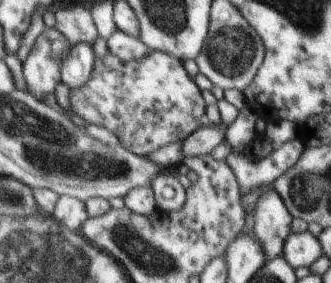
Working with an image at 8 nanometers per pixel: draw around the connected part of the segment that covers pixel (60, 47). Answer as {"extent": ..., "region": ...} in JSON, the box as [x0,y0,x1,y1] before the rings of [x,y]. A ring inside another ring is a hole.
{"extent":[22,26,70,102],"region":[[[46,26],[44,32],[34,41],[22,67],[27,89],[36,99],[43,102],[45,96],[54,95],[56,85],[62,83],[60,69],[62,69],[62,61],[70,53],[70,48],[69,41],[55,27]]]}

